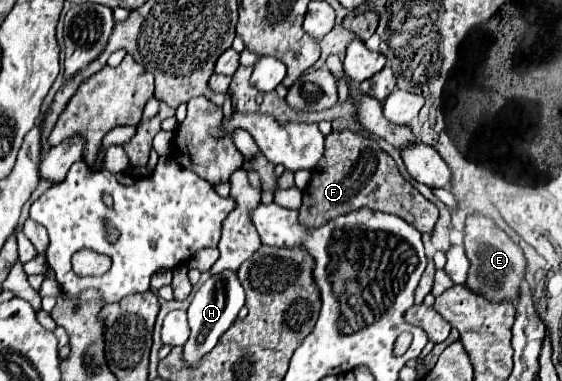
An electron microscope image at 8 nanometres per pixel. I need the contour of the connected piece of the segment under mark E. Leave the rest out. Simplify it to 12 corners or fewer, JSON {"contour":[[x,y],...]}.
{"contour":[[481,213],[467,215],[467,287],[515,301],[523,251]]}

